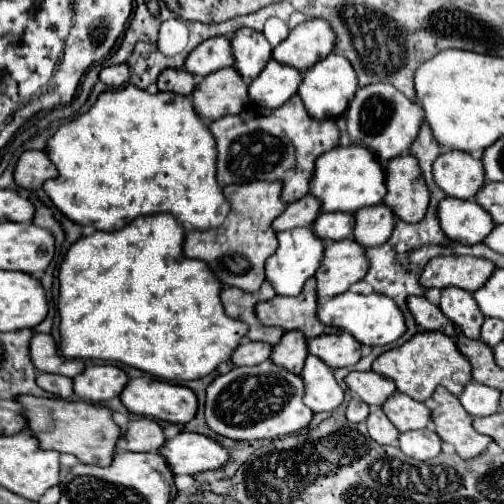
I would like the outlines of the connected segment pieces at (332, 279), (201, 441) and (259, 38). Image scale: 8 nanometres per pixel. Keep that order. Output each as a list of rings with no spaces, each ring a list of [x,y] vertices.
[[[354,239],[334,241],[324,251],[324,263],[316,271],[318,297],[336,297],[362,281],[368,273],[366,251]]]
[[[180,433],[168,439],[160,453],[168,459],[174,475],[196,475],[220,469],[228,461],[228,451],[216,439],[200,433]]]
[[[240,29],[232,39],[234,47],[234,67],[240,71],[244,79],[254,79],[272,59],[272,45],[266,41],[264,33],[254,29]]]

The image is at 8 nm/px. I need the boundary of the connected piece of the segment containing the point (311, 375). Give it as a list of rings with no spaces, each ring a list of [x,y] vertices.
[[[308,355],[300,375],[304,375],[308,383],[304,403],[312,407],[312,411],[332,411],[344,401],[344,389],[336,383],[334,373],[322,359]]]

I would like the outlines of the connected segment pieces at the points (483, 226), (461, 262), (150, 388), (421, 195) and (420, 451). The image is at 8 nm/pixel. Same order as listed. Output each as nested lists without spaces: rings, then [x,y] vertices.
[[[446,197],[438,207],[440,227],[452,241],[458,243],[482,243],[494,229],[494,221],[476,201]]]
[[[470,255],[434,257],[428,261],[420,277],[422,279],[420,283],[424,283],[426,289],[430,287],[444,289],[454,285],[474,293],[488,281],[494,269],[496,269],[494,263],[480,257],[470,257]]]
[[[140,377],[140,379],[132,379],[128,383],[128,387],[122,391],[120,395],[122,403],[126,405],[128,411],[136,413],[136,415],[144,415],[144,417],[152,417],[156,421],[168,421],[168,423],[188,423],[198,409],[198,397],[196,393],[186,387],[186,385],[176,385],[176,383],[168,383],[168,381],[160,381],[156,377]]]
[[[414,155],[390,159],[386,167],[386,185],[388,193],[384,203],[398,219],[406,223],[418,223],[424,219],[430,203],[430,191]]]
[[[418,429],[418,431],[406,431],[400,433],[400,449],[418,461],[432,459],[440,453],[442,441],[438,441],[438,435],[432,429]]]

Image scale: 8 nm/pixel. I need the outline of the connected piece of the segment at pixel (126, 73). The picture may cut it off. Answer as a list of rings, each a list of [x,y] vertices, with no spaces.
[[[126,63],[104,67],[100,71],[100,81],[106,83],[108,87],[122,87],[122,83],[130,81],[130,69],[128,69]]]

